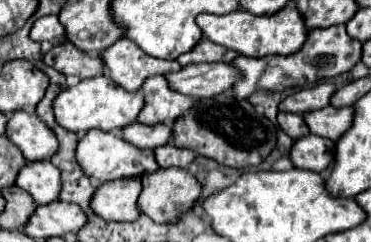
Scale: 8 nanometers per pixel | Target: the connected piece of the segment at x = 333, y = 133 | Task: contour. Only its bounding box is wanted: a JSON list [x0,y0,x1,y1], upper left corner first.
[303,105,353,141]

